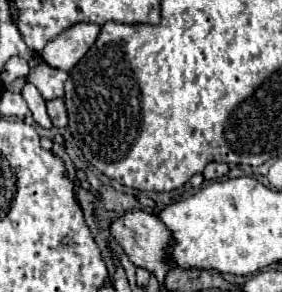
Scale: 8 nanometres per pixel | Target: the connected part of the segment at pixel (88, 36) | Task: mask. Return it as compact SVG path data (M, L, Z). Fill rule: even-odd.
M75 23L61 31L53 41L49 41L41 53L49 67L71 71L79 59L89 51L99 35L99 25L95 23Z

